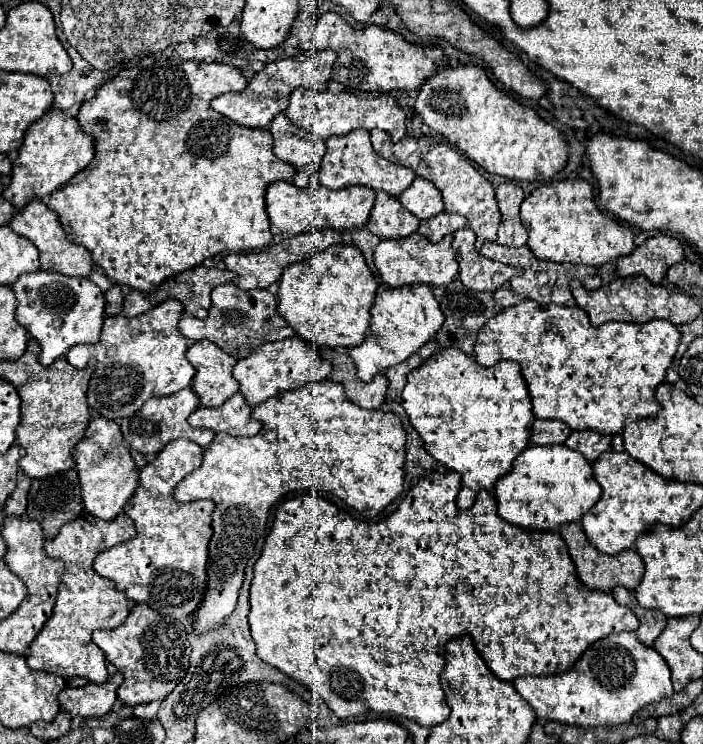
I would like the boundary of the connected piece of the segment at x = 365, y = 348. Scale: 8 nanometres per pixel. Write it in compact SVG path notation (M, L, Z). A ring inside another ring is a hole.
M405 285L397 289L377 291L375 303L371 307L371 323L367 337L361 345L351 347L349 355L357 367L361 381L371 381L379 371L385 371L391 365L397 365L411 357L419 347L423 347L443 325L445 317L439 309L437 299L429 285Z

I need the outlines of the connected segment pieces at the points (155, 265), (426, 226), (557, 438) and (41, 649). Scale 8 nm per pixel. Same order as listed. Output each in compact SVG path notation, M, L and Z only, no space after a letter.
M171 57L163 63L155 63L153 67L147 67L147 69L135 67L135 69L119 71L117 77L113 77L111 81L107 81L105 85L101 85L97 89L95 97L91 97L89 101L83 103L83 107L77 115L77 121L87 135L95 137L95 156L90 164L79 171L67 185L63 185L51 193L47 205L57 213L59 223L63 225L67 237L77 245L87 247L91 251L93 261L105 271L105 275L113 283L127 285L127 287L143 291L143 293L151 293L157 285L163 283L163 279L173 277L177 273L183 273L195 265L201 265L207 257L213 257L213 255L223 253L223 251L263 249L271 243L269 217L265 213L265 191L277 179L291 181L295 175L295 169L289 163L279 161L275 157L273 139L271 139L271 133L267 129L245 129L245 127L229 121L221 113L211 109L213 95L223 95L227 91L243 91L245 85L247 85L247 79L243 81L243 75L237 67L223 65L223 63L179 61L179 57Z
M441 211L439 215L421 221L417 231L419 231L423 237L427 237L431 243L437 243L437 241L441 241L445 235L451 235L451 233L455 233L457 229L463 229L463 227L467 227L467 217Z
M535 419L531 445L551 445L551 443L565 443L571 435L571 429L563 421L543 421Z
M83 513L81 517L63 525L57 537L45 543L45 553L49 557L65 561L65 575L59 587L57 605L53 609L51 619L29 645L25 659L31 669L47 671L65 679L85 677L89 683L97 685L107 681L109 675L105 665L105 653L97 645L93 645L91 633L95 629L119 627L129 615L129 601L123 591L117 591L115 585L111 585L111 581L99 577L93 571L93 559L99 551L109 549L131 537L135 537L135 525L125 513L119 513L111 521Z

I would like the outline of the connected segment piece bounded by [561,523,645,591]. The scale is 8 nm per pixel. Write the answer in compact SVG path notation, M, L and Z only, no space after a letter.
M567 523L561 527L561 537L565 539L567 543L567 549L569 549L569 555L575 563L575 569L577 569L577 575L581 579L583 585L587 585L589 589L599 589L599 591L611 591L613 587L621 585L621 587L627 587L627 589L635 589L643 577L643 561L639 557L639 553L635 549L627 549L623 553L617 553L617 555L605 555L601 551L597 551L585 537L583 529L579 523Z

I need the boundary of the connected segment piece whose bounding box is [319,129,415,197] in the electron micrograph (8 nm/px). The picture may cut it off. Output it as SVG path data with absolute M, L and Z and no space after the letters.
M353 129L343 137L329 137L327 139L327 153L321 161L319 181L327 189L341 189L349 185L367 185L377 191L387 191L391 195L401 195L415 179L415 173L409 167L401 167L377 155L369 141L369 131Z

